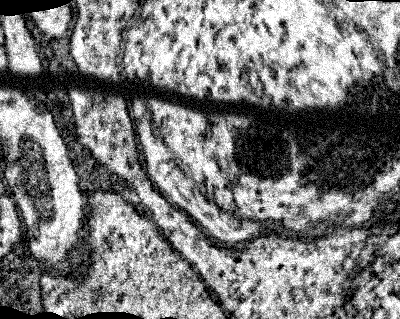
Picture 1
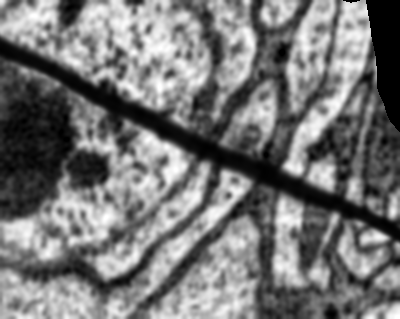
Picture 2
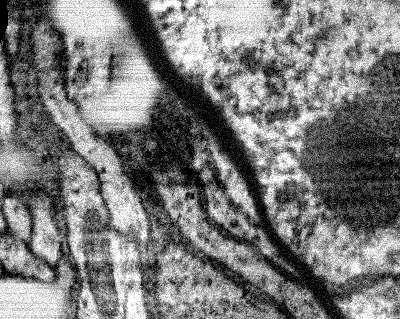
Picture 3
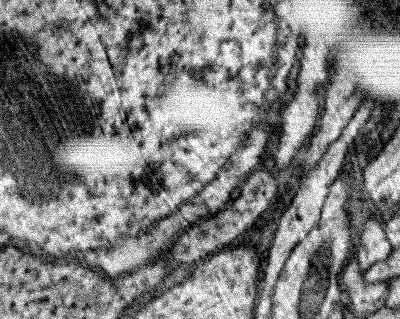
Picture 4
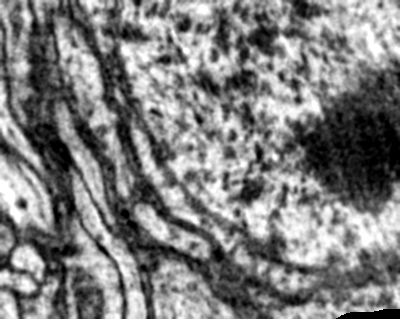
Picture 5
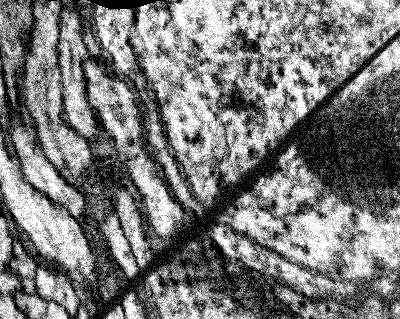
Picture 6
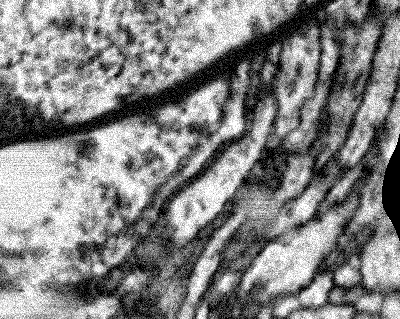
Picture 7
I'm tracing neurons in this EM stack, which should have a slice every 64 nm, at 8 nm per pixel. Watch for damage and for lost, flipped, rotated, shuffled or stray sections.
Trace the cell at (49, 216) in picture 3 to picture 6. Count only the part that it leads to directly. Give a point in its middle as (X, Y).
(58, 288)

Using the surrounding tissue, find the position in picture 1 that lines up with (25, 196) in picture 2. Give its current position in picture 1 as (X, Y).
(337, 176)

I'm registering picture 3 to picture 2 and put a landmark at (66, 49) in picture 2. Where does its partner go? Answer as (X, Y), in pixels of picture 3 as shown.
(282, 35)

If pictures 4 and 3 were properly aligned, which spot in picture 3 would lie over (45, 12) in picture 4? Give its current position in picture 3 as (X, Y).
(365, 45)

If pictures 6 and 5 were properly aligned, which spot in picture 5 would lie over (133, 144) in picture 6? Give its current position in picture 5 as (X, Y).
(90, 106)

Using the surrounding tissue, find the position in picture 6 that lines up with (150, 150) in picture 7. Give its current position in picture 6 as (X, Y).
(219, 180)

